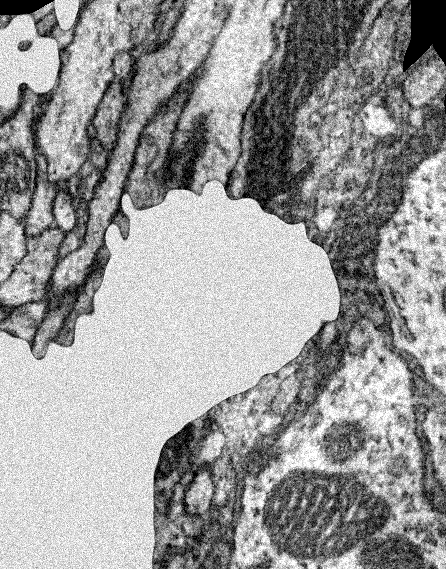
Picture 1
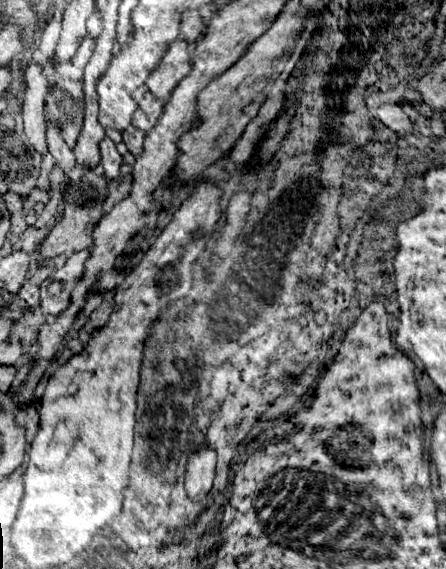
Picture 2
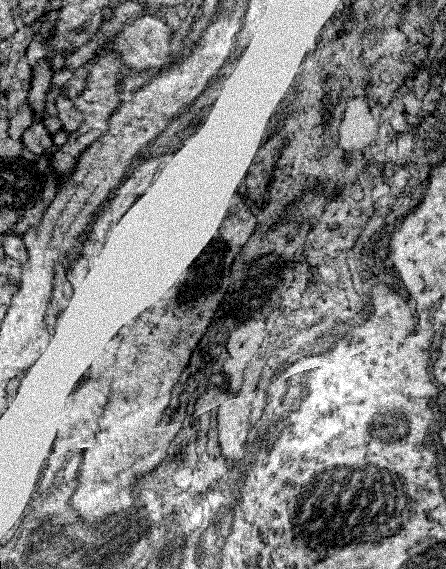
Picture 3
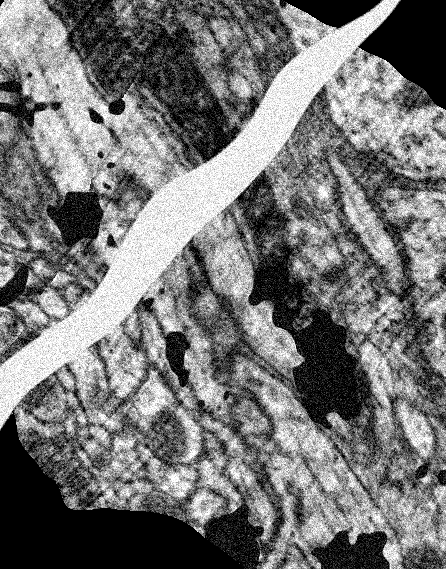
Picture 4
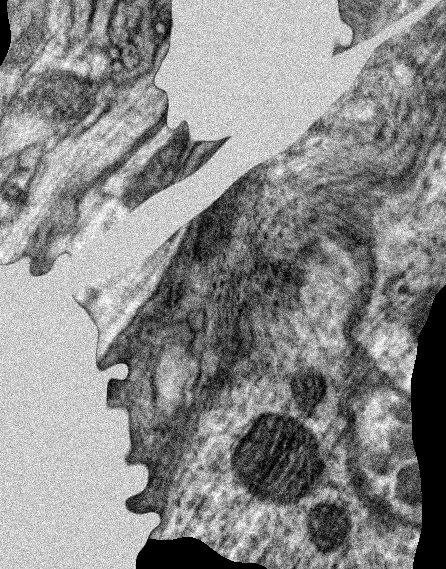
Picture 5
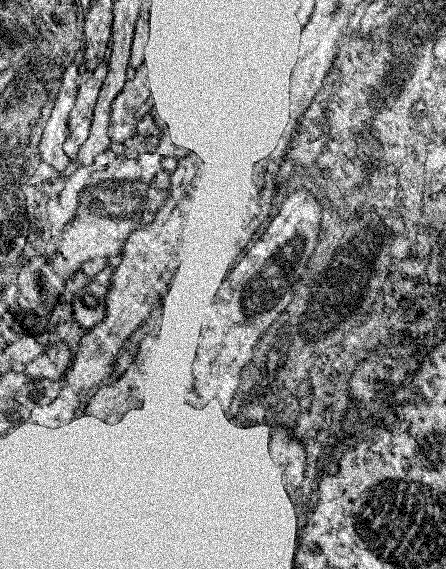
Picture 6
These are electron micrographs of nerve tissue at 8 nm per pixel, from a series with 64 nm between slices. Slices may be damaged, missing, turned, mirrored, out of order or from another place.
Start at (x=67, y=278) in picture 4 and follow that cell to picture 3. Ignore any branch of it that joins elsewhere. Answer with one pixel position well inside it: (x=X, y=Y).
(x=38, y=139)

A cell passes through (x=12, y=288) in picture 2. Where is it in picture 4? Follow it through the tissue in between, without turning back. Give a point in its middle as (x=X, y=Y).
(x=88, y=366)

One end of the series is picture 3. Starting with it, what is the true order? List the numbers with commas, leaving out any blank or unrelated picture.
3, 5, 6, 2, 1, 4

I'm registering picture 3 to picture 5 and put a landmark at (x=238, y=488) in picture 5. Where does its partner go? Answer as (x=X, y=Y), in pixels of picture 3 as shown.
(x=299, y=548)

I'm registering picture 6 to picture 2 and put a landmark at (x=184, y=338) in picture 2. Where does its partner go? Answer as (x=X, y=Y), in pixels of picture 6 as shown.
(x=273, y=355)

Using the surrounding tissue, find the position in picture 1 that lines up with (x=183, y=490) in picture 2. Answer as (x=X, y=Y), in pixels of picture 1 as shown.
(x=178, y=493)

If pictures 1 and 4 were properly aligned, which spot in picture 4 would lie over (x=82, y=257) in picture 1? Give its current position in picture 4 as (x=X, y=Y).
(x=135, y=316)

